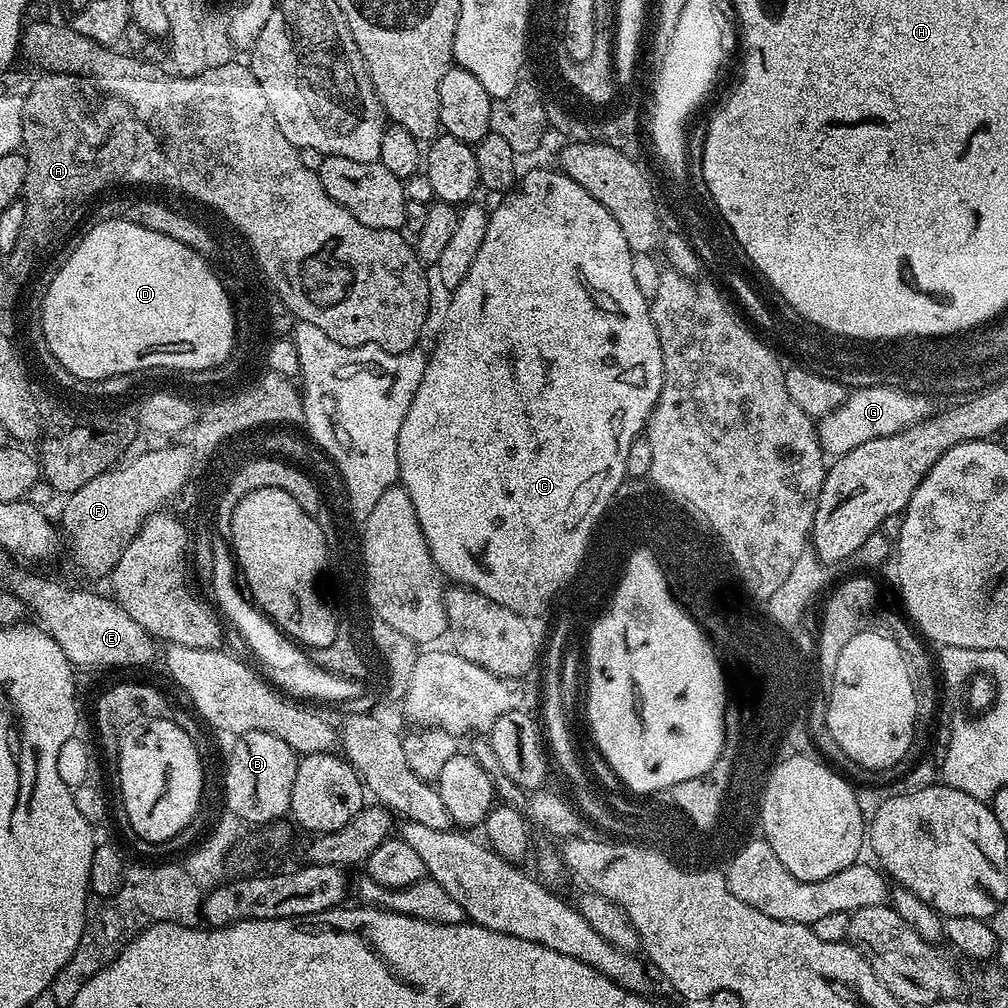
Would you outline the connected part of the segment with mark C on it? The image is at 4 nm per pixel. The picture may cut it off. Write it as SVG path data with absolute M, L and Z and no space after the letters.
M532 168L528 173L519 177L514 190L509 191L503 197L504 200L496 209L491 209L486 226L486 238L482 238L482 246L478 250L478 258L474 258L474 266L470 266L470 274L462 278L462 282L451 293L452 301L448 304L448 313L444 316L444 333L436 340L436 349L432 356L427 357L428 365L422 374L422 382L418 386L418 394L414 394L414 402L410 402L410 410L406 410L406 418L402 422L402 430L398 430L398 466L400 467L399 483L408 491L414 502L414 510L420 515L422 534L428 540L430 554L436 557L436 565L449 581L459 582L461 585L474 588L477 592L492 597L494 602L507 604L510 610L530 609L545 599L546 594L552 590L552 584L559 584L562 578L568 577L568 568L576 568L576 552L584 545L584 528L591 527L592 520L598 518L600 504L605 505L609 496L616 493L622 478L628 476L626 470L626 454L628 444L634 442L637 436L645 431L648 415L652 412L652 406L658 402L660 387L664 381L664 363L662 362L662 346L658 342L658 330L654 330L652 310L649 297L644 296L640 284L636 281L636 268L632 265L634 253L632 247L626 242L622 234L622 226L614 222L610 210L598 202L574 178L570 178L562 170L552 168Z

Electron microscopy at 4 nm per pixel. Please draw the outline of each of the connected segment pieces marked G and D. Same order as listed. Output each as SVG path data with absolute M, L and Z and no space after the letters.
M874 384L872 387L857 388L849 391L842 406L838 406L830 414L819 417L818 437L820 447L829 457L845 456L854 446L862 446L862 442L874 442L874 438L886 438L886 434L898 434L898 430L906 430L918 422L933 415L934 407L927 395L918 392L903 392L901 388L889 388L883 384Z
M126 218L104 221L90 229L66 258L65 264L54 274L53 281L45 291L44 303L41 306L41 326L54 358L70 374L88 380L104 380L112 375L130 374L131 372L144 374L147 368L168 370L172 366L177 369L200 370L203 374L207 374L212 367L226 365L230 355L234 352L236 342L232 339L232 319L226 318L226 301L224 301L219 284L216 284L216 280L211 278L211 273L202 270L202 266L198 262L201 253L190 247L187 243L178 242L175 236L146 230L146 226L138 226Z

